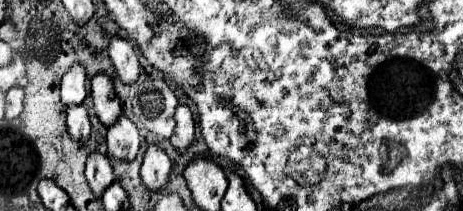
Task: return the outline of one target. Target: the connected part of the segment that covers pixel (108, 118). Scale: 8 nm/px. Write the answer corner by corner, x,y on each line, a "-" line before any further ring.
97,74
91,80
91,96
93,96
93,106
95,106
95,112
97,112
97,118
101,120
101,124
105,128
113,126
119,120
119,116
123,114
123,110
121,110
119,98
113,92
111,78
105,74

